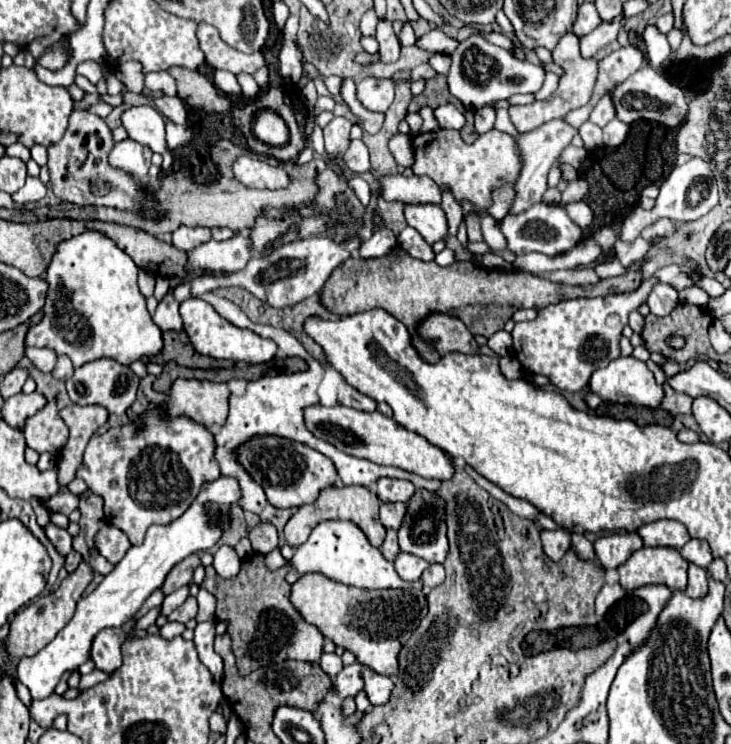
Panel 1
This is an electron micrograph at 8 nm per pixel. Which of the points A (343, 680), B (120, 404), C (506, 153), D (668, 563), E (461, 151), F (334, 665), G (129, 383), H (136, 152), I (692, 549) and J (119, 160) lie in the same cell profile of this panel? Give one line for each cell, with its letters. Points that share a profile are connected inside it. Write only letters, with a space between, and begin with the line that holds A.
A
B G
C E
D
F
H J
I

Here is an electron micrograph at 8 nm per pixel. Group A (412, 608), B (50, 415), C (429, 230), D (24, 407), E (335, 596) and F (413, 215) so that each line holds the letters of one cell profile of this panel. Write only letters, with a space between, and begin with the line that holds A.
A E
B
C F
D

